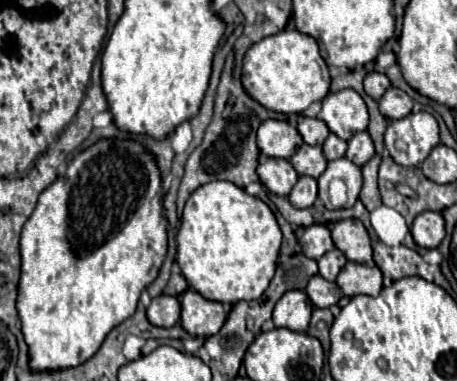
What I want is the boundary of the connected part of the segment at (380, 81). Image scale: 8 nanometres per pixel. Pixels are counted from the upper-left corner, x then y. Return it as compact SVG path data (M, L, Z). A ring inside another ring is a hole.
M372 72L372 74L368 74L366 80L364 80L364 90L366 90L366 94L368 94L370 98L374 98L374 100L380 100L382 94L384 94L388 88L390 88L390 80L388 80L386 74Z

